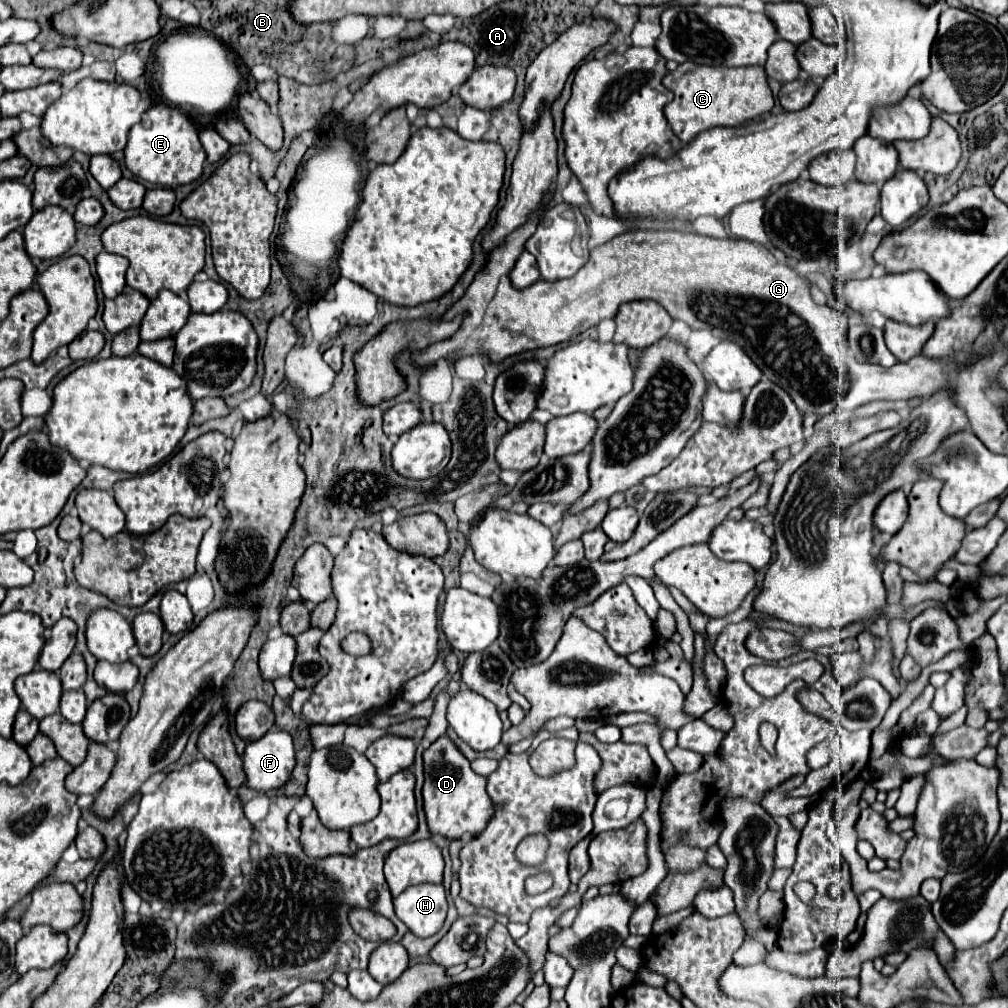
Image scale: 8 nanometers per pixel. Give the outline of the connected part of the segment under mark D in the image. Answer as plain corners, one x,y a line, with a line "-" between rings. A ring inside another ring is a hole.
442,735
424,751
424,811
428,829
434,835
458,839
464,835
478,835
492,817
492,801
486,793
486,777
476,775
470,769
470,761
456,747
456,743

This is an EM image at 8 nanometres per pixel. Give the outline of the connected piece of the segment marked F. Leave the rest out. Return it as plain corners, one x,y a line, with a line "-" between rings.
268,731
262,739
246,745
242,761
250,789
258,793
280,789
288,783
296,765
292,735
286,731

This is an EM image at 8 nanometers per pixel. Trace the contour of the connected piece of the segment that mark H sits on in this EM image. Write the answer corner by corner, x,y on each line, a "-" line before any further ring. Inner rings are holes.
412,885
394,899
394,911
406,927
418,937
430,937
444,925
448,903
442,885

